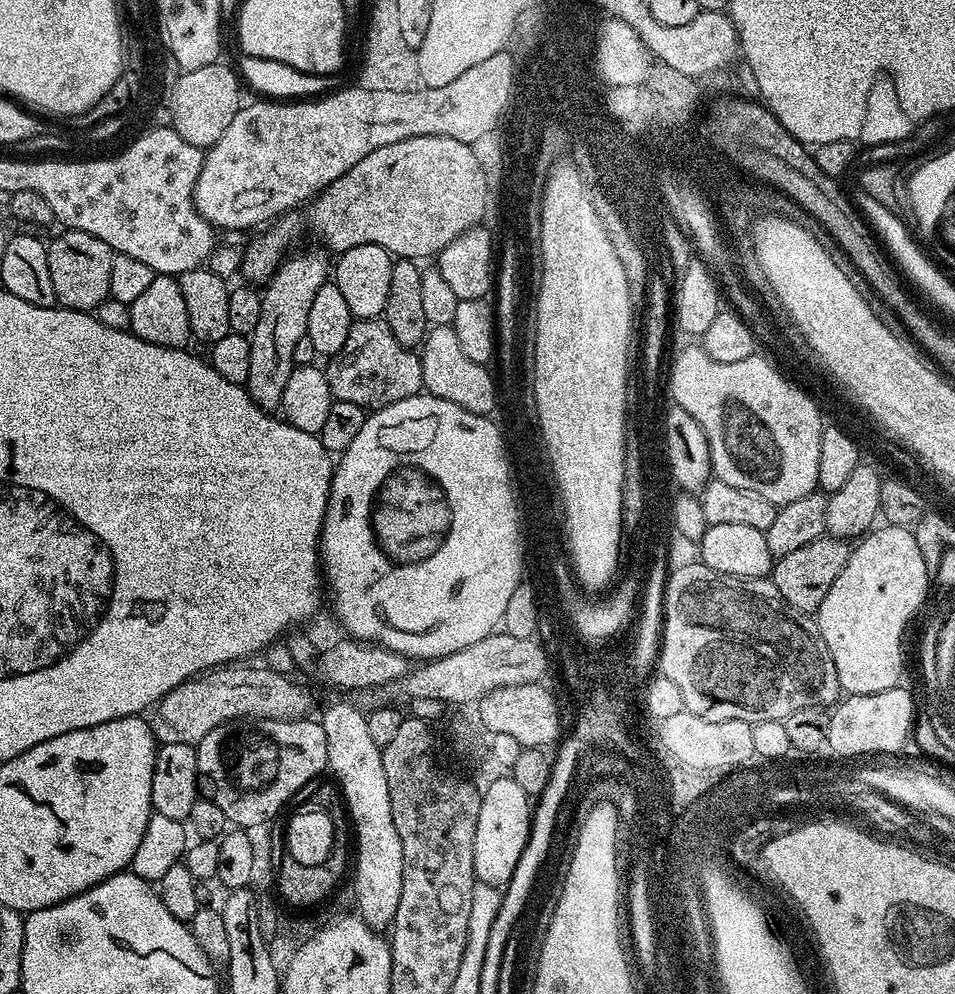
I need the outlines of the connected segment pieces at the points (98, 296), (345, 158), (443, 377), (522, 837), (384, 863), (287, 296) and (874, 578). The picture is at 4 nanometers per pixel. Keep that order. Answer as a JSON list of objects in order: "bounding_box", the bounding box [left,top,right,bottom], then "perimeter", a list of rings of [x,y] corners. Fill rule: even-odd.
[{"bounding_box":[47,228,113,312],"perimeter":[[[69,228],[61,233],[61,236],[47,241],[50,278],[54,282],[57,305],[79,312],[92,312],[109,299],[113,250],[106,246],[106,242],[102,242],[102,238],[94,238],[94,234],[86,234],[82,230]]]},{"bounding_box":[192,52,512,229],"perimeter":[[[499,52],[490,58],[486,58],[486,62],[478,62],[478,66],[470,66],[470,70],[466,70],[466,74],[458,74],[458,78],[454,78],[454,82],[446,82],[446,86],[424,87],[414,93],[394,93],[391,90],[364,90],[357,86],[351,86],[351,88],[342,89],[341,92],[332,90],[319,98],[308,98],[303,102],[257,102],[252,106],[246,106],[235,114],[233,122],[223,131],[222,138],[219,138],[215,145],[205,151],[204,165],[198,174],[198,182],[194,186],[192,201],[200,217],[207,224],[212,225],[213,229],[256,227],[256,229],[259,229],[261,226],[296,210],[292,208],[298,207],[299,204],[305,203],[304,205],[307,205],[309,201],[319,196],[325,188],[329,188],[335,180],[342,178],[342,174],[346,174],[346,170],[350,170],[350,166],[358,166],[358,162],[362,162],[362,158],[366,158],[366,154],[374,154],[374,150],[378,150],[378,146],[390,146],[390,142],[402,142],[406,138],[418,138],[419,136],[445,136],[446,138],[454,138],[463,144],[479,145],[478,142],[483,136],[488,136],[496,127],[498,129],[501,127],[504,119],[503,111],[506,107],[504,101],[507,100],[508,96],[506,89],[509,87],[511,77],[512,67],[509,65],[508,52]]]},{"bounding_box":[418,326,498,417],"perimeter":[[[432,326],[418,352],[422,362],[423,391],[429,396],[446,398],[462,410],[470,410],[479,416],[491,417],[497,411],[498,384],[485,365],[472,361],[458,343],[458,334],[450,326]]]},{"bounding_box":[474,775,534,889],"perimeter":[[[500,775],[504,776],[490,781],[480,797],[482,810],[478,810],[478,826],[474,830],[474,874],[479,883],[503,889],[514,874],[514,866],[518,866],[518,858],[522,858],[522,850],[526,850],[534,804],[526,790],[518,786],[515,775]]]},{"bounding_box":[318,700,402,930],"perimeter":[[[344,700],[334,701],[318,720],[326,730],[327,771],[333,772],[340,783],[339,791],[354,829],[355,911],[373,930],[384,930],[391,925],[398,910],[398,898],[402,898],[402,838],[394,830],[390,786],[386,786],[386,770],[382,770],[381,748],[370,739],[367,721],[363,711],[360,713]]]},{"bounding_box":[246,251,330,414],"perimeter":[[[323,251],[320,252],[289,255],[260,292],[262,314],[258,314],[258,326],[254,326],[250,337],[250,374],[246,387],[250,398],[269,414],[279,409],[282,390],[286,390],[292,369],[297,367],[294,362],[294,346],[298,346],[300,339],[308,335],[306,322],[314,294],[318,294],[330,276],[329,257]]]},{"bounding_box":[814,527,928,696],"perimeter":[[[883,527],[869,531],[859,541],[861,544],[851,549],[842,574],[834,578],[830,594],[826,594],[819,612],[814,616],[822,638],[826,638],[830,658],[834,658],[834,670],[838,670],[840,687],[853,696],[878,694],[901,683],[900,671],[904,668],[904,627],[913,623],[914,619],[910,616],[913,609],[917,605],[925,605],[928,600],[924,593],[927,588],[924,579],[926,564],[923,562],[924,550],[921,541],[909,529]]]}]

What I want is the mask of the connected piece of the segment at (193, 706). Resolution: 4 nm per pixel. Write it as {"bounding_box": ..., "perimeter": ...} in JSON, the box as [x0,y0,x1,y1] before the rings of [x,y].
{"bounding_box":[150,666,312,744],"perimeter":[[[221,666],[205,670],[192,677],[191,680],[174,686],[151,709],[150,723],[152,735],[160,744],[191,744],[202,742],[210,730],[223,724],[240,722],[263,722],[265,720],[303,720],[312,708],[312,696],[300,684],[295,684],[292,678],[281,673],[272,672],[267,666],[260,668],[240,668],[244,666]]]}

